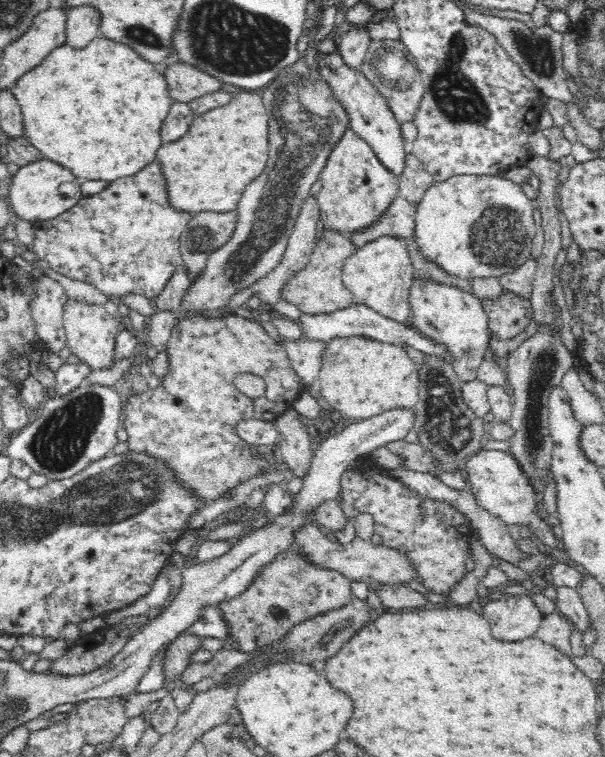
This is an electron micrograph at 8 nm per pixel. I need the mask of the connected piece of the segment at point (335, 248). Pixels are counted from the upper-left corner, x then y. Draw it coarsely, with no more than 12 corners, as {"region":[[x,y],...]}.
{"region":[[326,227],[281,299],[304,314],[358,304],[341,277],[357,249]]}

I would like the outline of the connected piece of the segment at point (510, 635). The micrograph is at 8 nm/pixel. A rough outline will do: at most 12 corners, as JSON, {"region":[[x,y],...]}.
{"region":[[526,594],[483,603],[493,637],[534,637],[543,619]]}

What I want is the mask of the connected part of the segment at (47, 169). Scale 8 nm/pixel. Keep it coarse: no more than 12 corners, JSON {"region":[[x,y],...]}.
{"region":[[48,160],[14,174],[17,218],[58,218],[82,198],[79,179]]}

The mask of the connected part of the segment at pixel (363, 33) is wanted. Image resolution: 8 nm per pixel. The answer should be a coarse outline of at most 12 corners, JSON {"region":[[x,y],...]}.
{"region":[[367,29],[337,39],[346,66],[360,72],[370,43]]}

